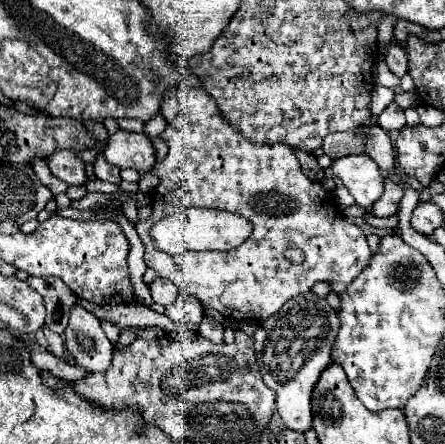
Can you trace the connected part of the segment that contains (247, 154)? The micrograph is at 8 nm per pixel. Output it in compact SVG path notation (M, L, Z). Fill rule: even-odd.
M190 88L190 90L188 90L186 100L182 102L182 110L180 110L178 116L166 126L166 132L162 132L160 138L170 146L170 148L168 148L168 156L166 156L162 162L156 162L154 168L150 170L154 176L160 178L160 184L158 184L156 190L154 190L154 204L152 204L152 214L150 214L150 218L148 218L148 220L138 220L138 224L136 224L136 232L138 232L138 236L140 236L140 240L142 240L144 248L146 248L146 250L144 250L144 262L146 262L150 268L154 268L154 270L158 272L158 276L172 280L172 282L180 288L182 294L198 296L206 308L218 310L218 312L220 312L224 318L228 318L228 320L230 320L230 318L236 318L236 320L246 320L246 318L248 318L248 320L258 320L258 322L262 322L262 320L268 320L272 314L276 314L288 298L310 292L312 286L314 286L316 282L330 280L334 292L342 292L342 290L344 290L344 288L358 276L358 272L362 272L362 268L366 268L366 264L368 264L368 260L370 260L370 256L372 256L372 252L370 252L370 248L368 248L368 242L366 242L366 234L362 232L362 228L358 228L356 224L348 222L346 218L342 218L342 216L338 214L338 210L336 210L336 202L334 202L334 194L332 194L330 190L326 190L320 182L310 180L310 178L302 172L300 162L296 160L294 150L292 150L290 146L286 146L286 144L274 144L274 146L268 146L268 144L266 144L266 146L258 146L258 144L252 144L252 142L244 140L240 132L236 132L228 122L224 122L224 118L218 114L216 102L208 96L208 92L206 92L204 88ZM186 206L218 208L218 210L226 210L226 212L240 214L240 216L248 218L248 220L254 224L254 232L252 232L252 236L250 236L242 246L238 246L238 248L228 251L186 251L182 252L182 254L178 254L178 256L170 256L170 254L160 252L160 250L154 246L150 236L148 236L150 226L152 226L156 220L161 220L162 218L166 218L166 216L174 216L174 214L178 214L178 212L180 212L182 208L186 208ZM288 248L298 248L298 250L302 250L302 252L304 252L304 262L302 262L302 264L292 264L292 262L284 256L284 252L286 252Z

